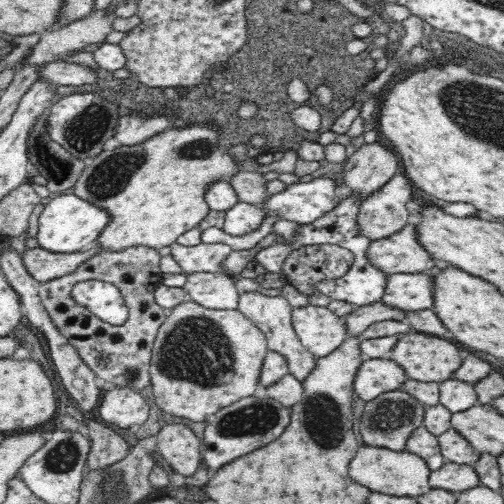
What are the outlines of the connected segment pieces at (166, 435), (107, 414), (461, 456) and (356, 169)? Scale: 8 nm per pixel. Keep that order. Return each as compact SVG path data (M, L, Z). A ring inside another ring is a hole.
M181 423L168 424L157 434L157 454L178 474L191 477L200 466L200 441Z
M116 387L108 391L99 405L98 414L102 420L120 428L141 426L148 420L150 404L129 388Z
M450 427L437 437L446 462L474 465L481 456L481 453L470 444L470 441L462 437L462 434L454 427Z
M380 140L351 149L344 161L345 184L364 200L402 169L398 154Z

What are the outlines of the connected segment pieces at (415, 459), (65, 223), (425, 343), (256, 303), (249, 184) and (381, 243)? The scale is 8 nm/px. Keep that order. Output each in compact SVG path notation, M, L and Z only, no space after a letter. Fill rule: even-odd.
M362 446L356 458L350 462L350 476L372 492L392 494L392 496L416 497L429 492L429 475L431 469L428 463L417 454L410 451L390 450L386 447Z
M76 193L58 195L50 200L39 216L39 232L37 234L40 247L48 251L72 252L86 248L98 238L110 222L110 213L100 206Z
M416 332L401 334L396 346L388 354L388 358L404 367L409 379L437 383L453 377L454 372L462 366L463 356L460 348L449 339Z
M248 290L239 294L239 306L237 309L266 333L269 350L278 351L286 356L289 372L294 377L298 377L300 381L303 381L314 368L317 358L304 348L296 334L292 324L293 307L290 305L290 302L282 295L271 296L260 291Z
M258 171L238 172L234 178L230 178L229 182L242 202L262 207L262 204L271 196L267 186L269 181L264 177L264 174Z
M406 223L398 232L390 236L376 239L368 248L368 259L385 274L420 274L426 270L432 270L436 266L436 259L424 249L424 245L418 241L418 225Z

